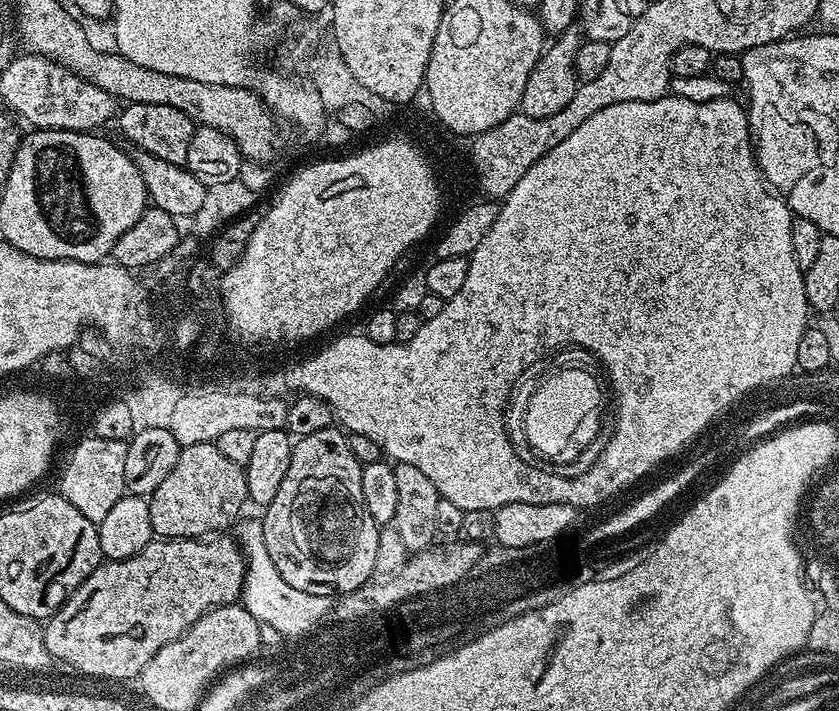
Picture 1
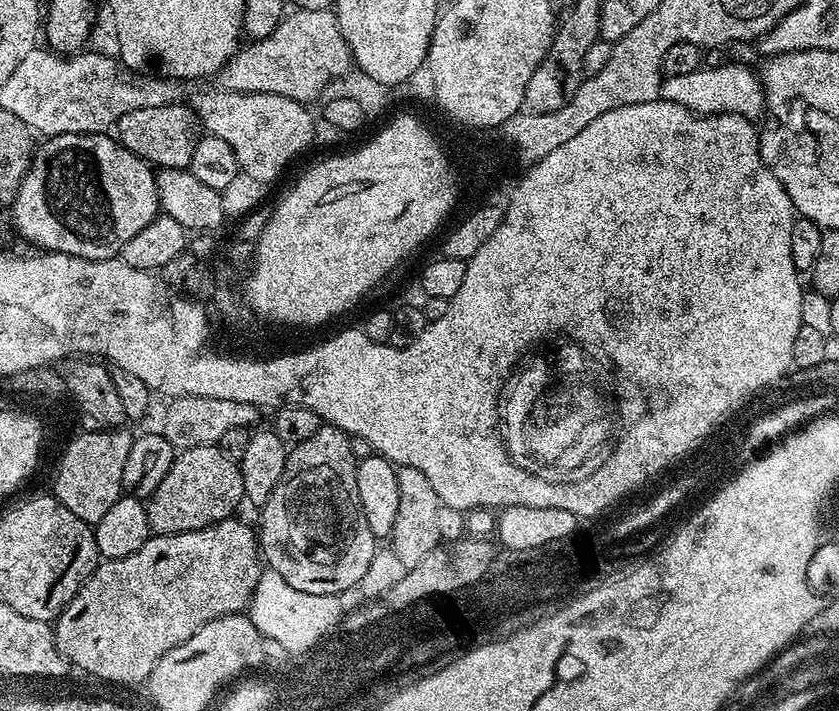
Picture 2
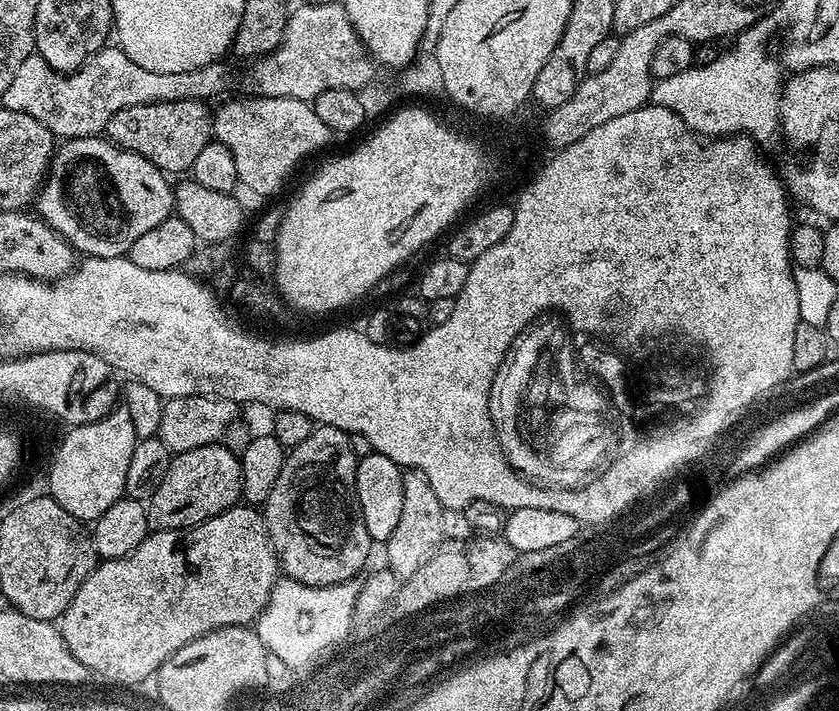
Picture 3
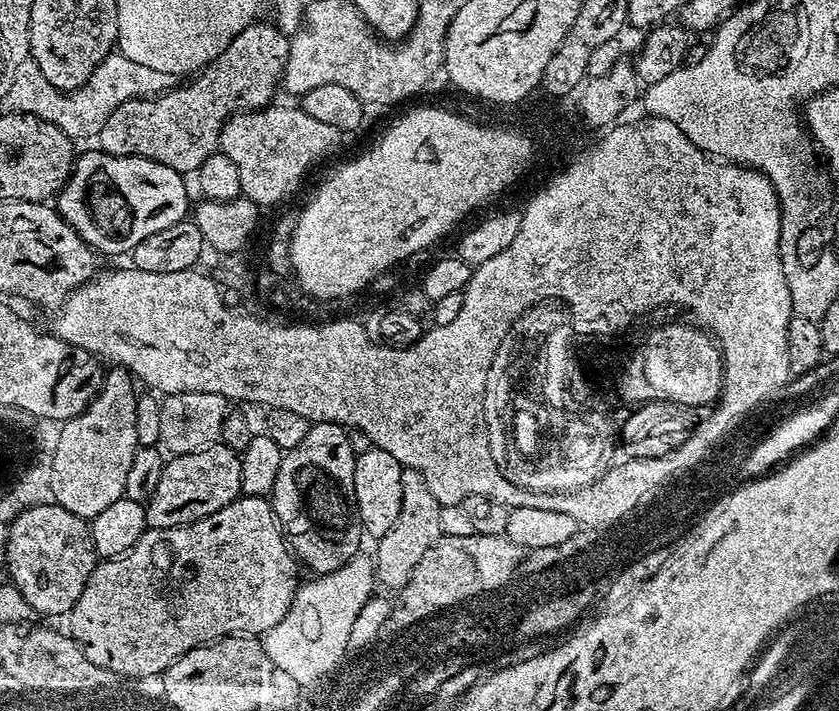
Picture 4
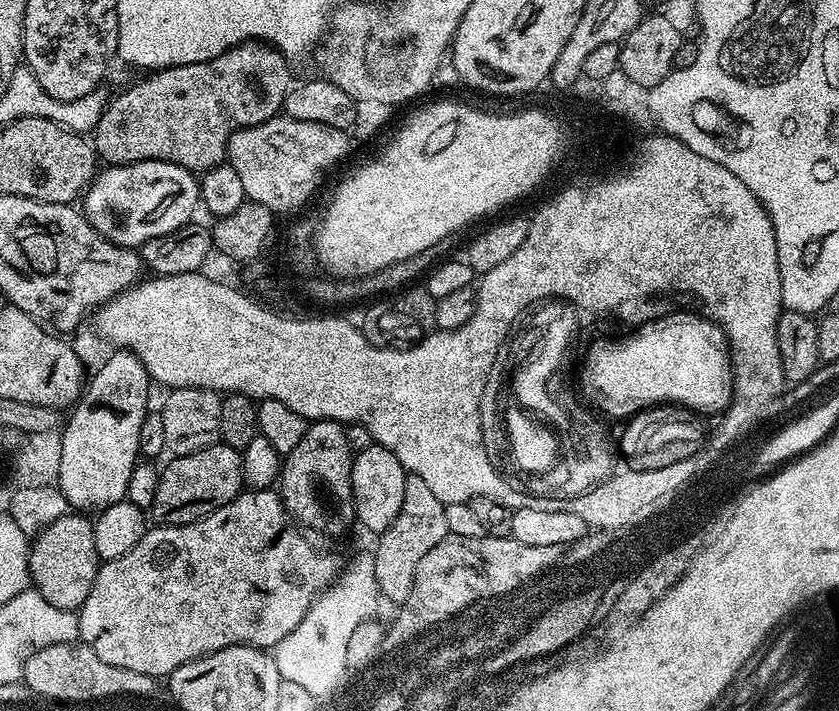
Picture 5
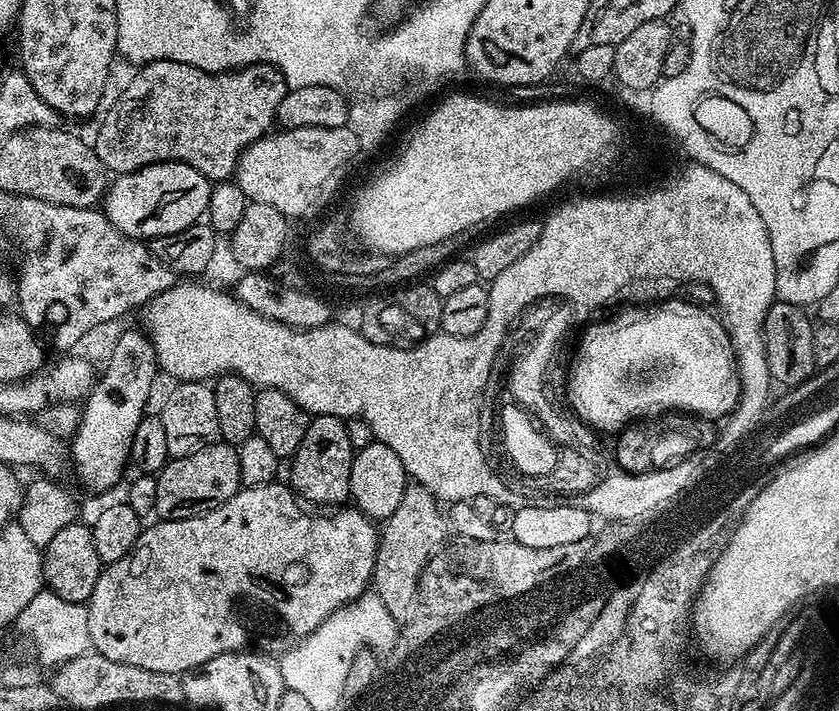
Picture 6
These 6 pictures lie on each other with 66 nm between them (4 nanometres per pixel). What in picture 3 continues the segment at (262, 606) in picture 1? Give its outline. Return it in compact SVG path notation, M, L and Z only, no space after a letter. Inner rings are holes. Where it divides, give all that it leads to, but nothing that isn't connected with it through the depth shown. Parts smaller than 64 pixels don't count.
M281 579L276 591L260 619L255 621L256 633L262 638L265 648L275 659L291 661L294 665L311 662L326 646L344 636L348 614L352 609L354 587L306 586L297 580Z

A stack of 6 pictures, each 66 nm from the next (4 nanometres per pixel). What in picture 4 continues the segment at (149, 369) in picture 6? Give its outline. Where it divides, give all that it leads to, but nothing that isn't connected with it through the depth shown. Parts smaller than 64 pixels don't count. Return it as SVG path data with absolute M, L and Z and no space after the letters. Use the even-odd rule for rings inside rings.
M119 366L113 367L104 377L104 385L90 402L90 406L73 420L64 421L62 438L58 441L55 452L51 454L53 466L53 492L55 503L61 504L70 514L78 514L78 518L92 521L102 510L106 510L113 502L125 499L126 473L130 471L130 462L134 462L134 454L141 447L138 440L138 391L131 372Z

